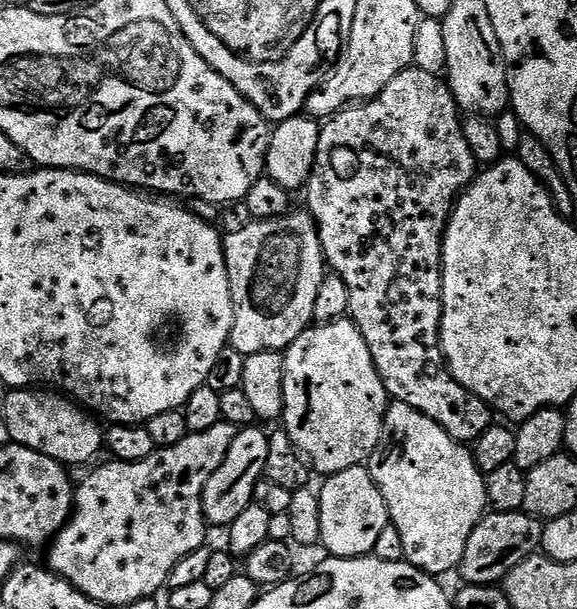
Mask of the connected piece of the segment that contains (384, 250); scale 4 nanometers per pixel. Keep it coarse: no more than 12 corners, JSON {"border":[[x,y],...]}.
{"border":[[441,75],[323,123],[306,209],[389,399],[472,444],[440,346],[478,173]]}

